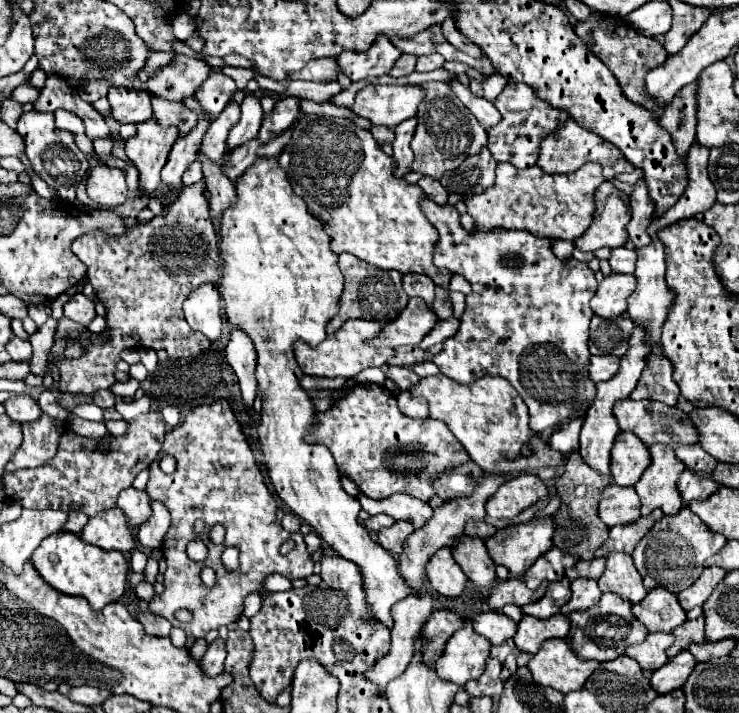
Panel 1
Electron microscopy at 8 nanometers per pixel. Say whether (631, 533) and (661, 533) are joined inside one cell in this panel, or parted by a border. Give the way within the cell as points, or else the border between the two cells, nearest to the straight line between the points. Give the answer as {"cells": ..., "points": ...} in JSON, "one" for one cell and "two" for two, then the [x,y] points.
{"cells":"two","points":[[632,555],[638,542],[665,515]]}

